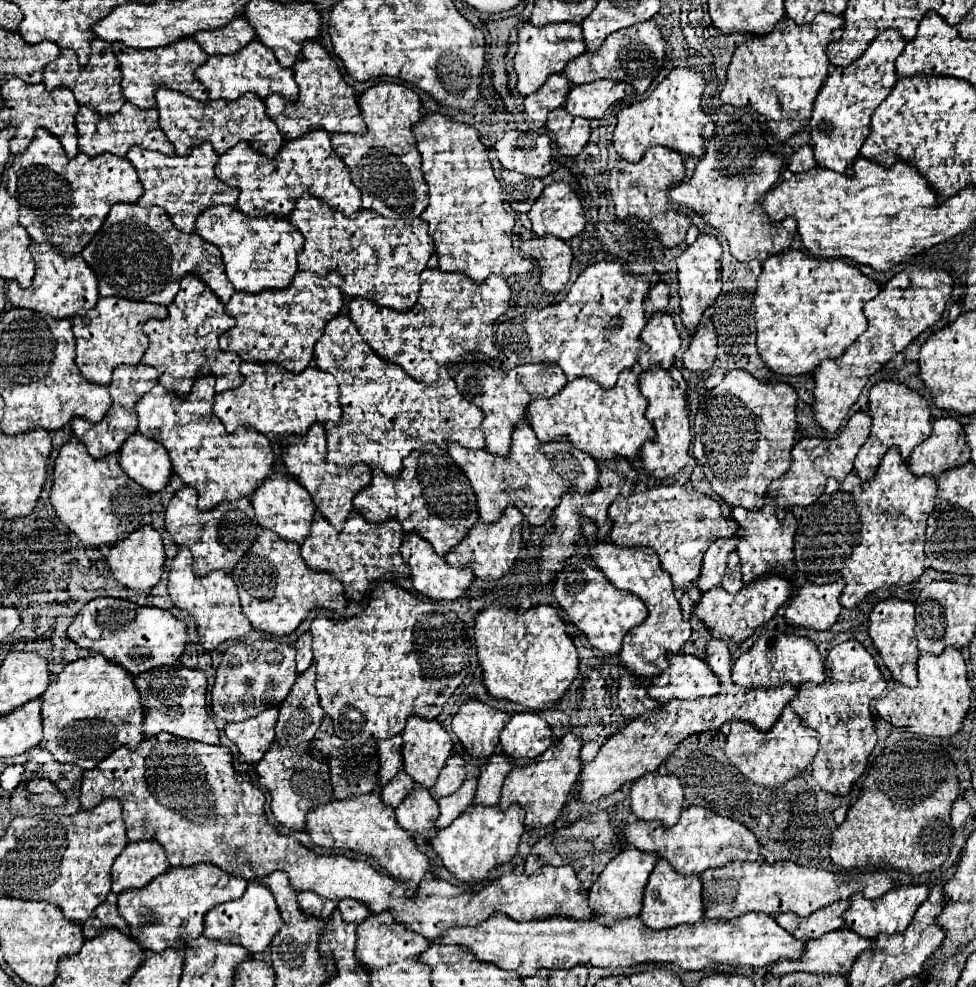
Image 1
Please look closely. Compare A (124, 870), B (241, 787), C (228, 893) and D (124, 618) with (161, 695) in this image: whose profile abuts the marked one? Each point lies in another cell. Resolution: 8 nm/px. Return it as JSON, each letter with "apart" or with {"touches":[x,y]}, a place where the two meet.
{"A":"apart","B":{"touches":[183,738]},"C":"apart","D":{"touches":[154,668]}}

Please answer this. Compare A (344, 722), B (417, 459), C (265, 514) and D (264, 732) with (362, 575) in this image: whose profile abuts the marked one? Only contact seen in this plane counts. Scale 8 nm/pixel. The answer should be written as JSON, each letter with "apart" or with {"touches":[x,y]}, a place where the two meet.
{"A":{"touches":[383,579]},"B":{"touches":[380,521]},"C":{"touches":[310,527]},"D":"apart"}

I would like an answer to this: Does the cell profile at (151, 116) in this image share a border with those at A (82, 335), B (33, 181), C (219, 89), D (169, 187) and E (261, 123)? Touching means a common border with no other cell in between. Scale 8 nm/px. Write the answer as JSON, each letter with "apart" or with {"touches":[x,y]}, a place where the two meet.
{"A":"apart","B":{"touches":[101,153]},"C":"apart","D":{"touches":[150,149]},"E":{"touches":[163,131]}}

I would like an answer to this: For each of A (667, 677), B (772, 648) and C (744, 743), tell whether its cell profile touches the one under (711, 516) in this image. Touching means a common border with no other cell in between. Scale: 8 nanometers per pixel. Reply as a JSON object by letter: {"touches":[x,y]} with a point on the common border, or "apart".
{"A":"apart","B":"apart","C":"apart"}

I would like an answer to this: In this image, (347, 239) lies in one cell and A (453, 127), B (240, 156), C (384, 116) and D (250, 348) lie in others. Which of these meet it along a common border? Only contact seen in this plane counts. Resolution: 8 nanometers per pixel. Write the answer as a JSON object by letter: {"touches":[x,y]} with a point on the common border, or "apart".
{"A":{"touches":[428,231]},"B":{"touches":[324,202]},"C":{"touches":[387,217]},"D":{"touches":[325,275]}}

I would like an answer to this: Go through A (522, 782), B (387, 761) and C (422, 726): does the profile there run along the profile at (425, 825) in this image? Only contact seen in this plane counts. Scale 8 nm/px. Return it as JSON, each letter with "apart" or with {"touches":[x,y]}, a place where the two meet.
{"A":"apart","B":"apart","C":{"touches":[421,785]}}

